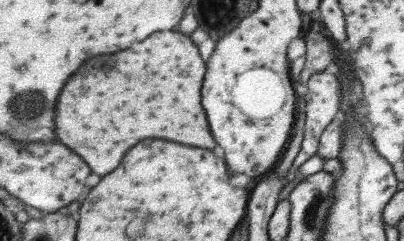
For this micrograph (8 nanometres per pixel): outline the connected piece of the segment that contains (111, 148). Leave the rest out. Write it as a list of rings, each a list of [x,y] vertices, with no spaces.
[[[163,31],[147,37],[135,47],[127,51],[119,51],[115,55],[99,55],[89,59],[73,79],[63,87],[57,109],[55,109],[55,133],[57,139],[63,141],[69,149],[73,149],[97,175],[111,173],[123,159],[123,155],[141,139],[171,139],[183,145],[213,149],[215,141],[211,137],[205,111],[201,107],[201,87],[203,87],[205,63],[193,47],[191,39],[181,33]]]

